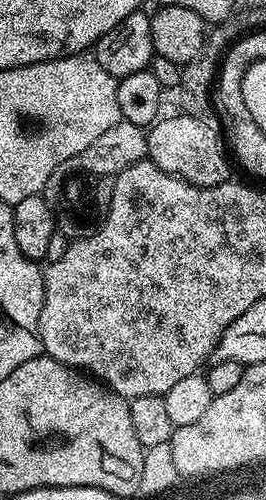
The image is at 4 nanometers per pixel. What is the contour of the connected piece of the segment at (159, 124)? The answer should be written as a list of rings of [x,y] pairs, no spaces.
[[[166,114],[148,128],[148,162],[196,187],[214,187],[226,182],[230,178],[231,159],[227,154],[222,132],[204,121],[195,121],[195,117],[190,115],[176,114]]]

